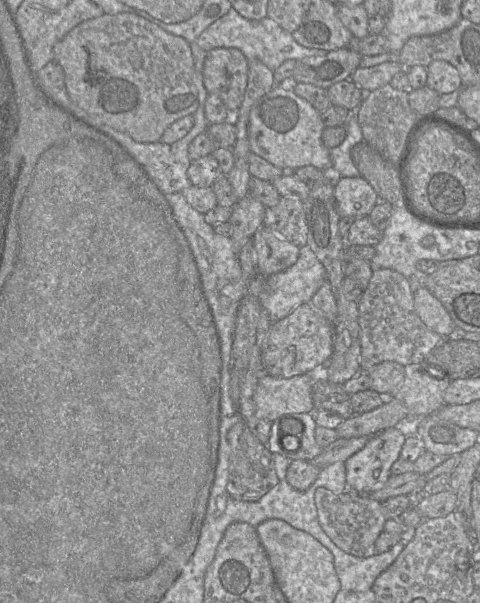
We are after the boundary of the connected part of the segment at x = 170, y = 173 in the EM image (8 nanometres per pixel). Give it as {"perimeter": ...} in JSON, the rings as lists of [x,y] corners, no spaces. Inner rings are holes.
{"perimeter":[[[200,102],[198,105],[197,110],[193,114],[195,120],[193,127],[183,138],[173,143],[163,143],[161,141],[151,143],[137,142],[128,134],[117,131],[110,126],[100,127],[99,130],[117,141],[144,169],[149,178],[163,194],[180,193],[183,189],[192,186],[187,174],[191,163],[188,155],[189,144],[198,134],[206,131],[209,125],[204,112],[205,102]]]}

